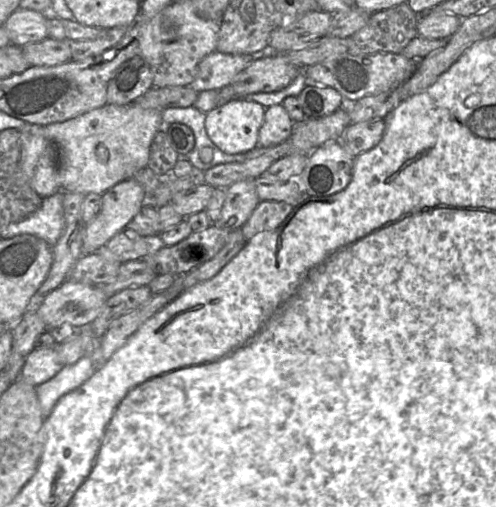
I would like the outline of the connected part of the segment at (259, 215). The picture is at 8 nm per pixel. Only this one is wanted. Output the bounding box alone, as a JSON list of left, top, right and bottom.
[240,201,293,242]

